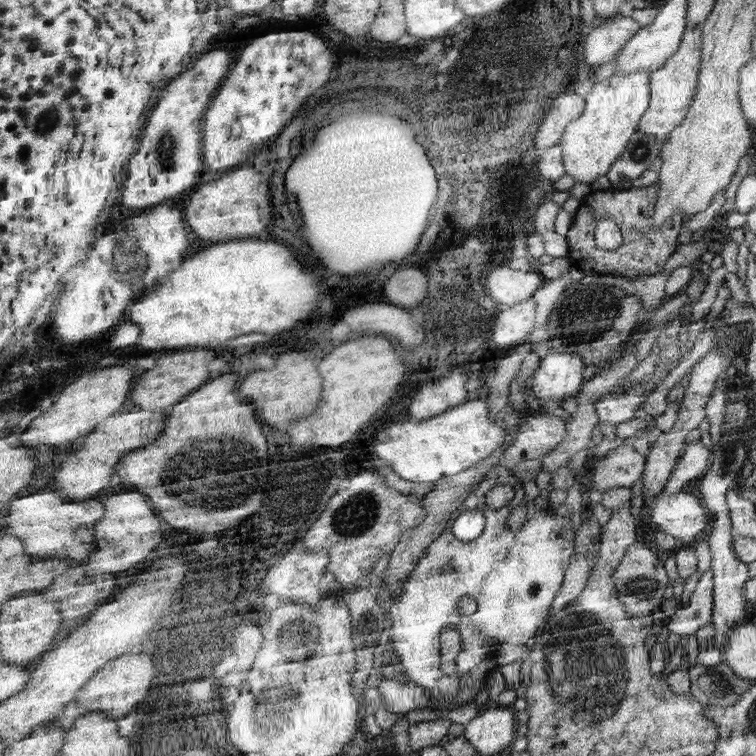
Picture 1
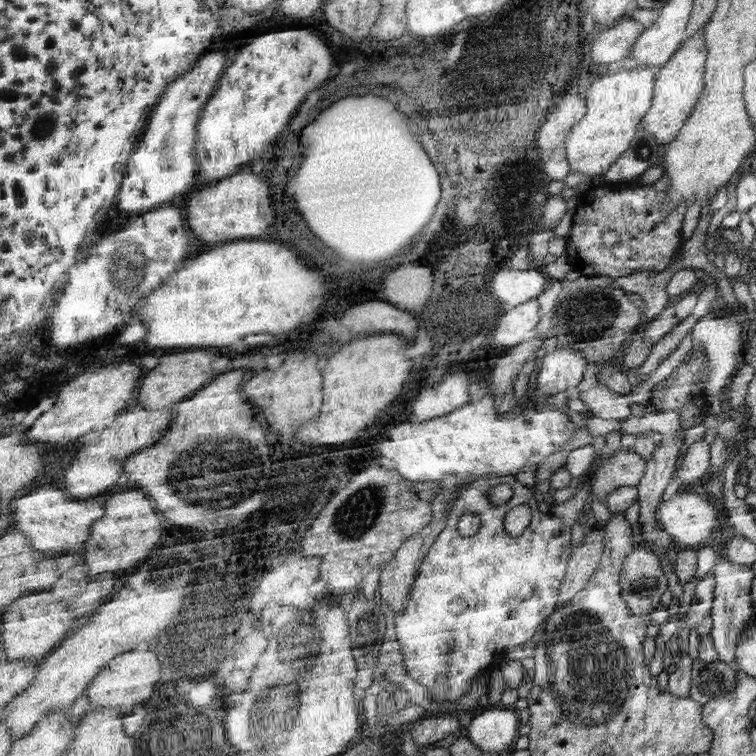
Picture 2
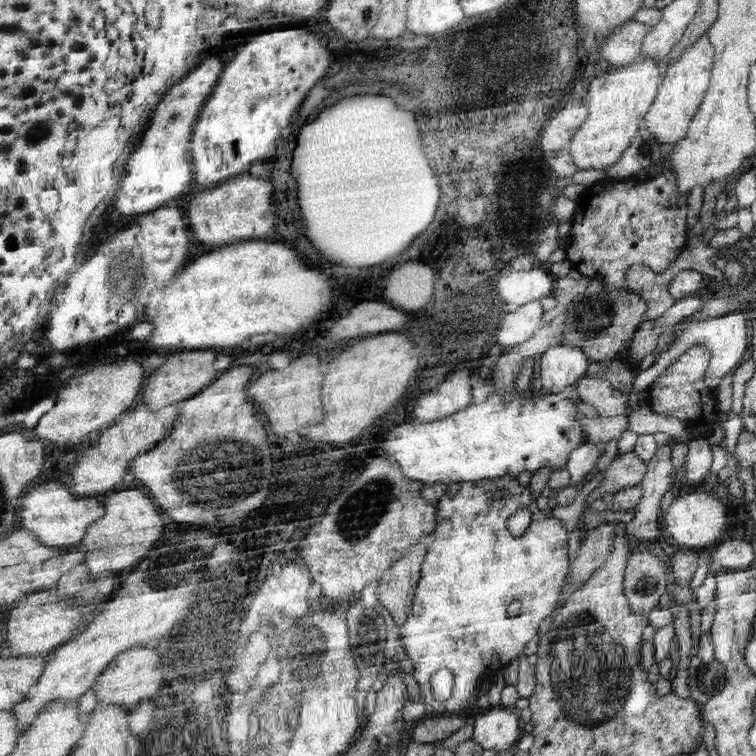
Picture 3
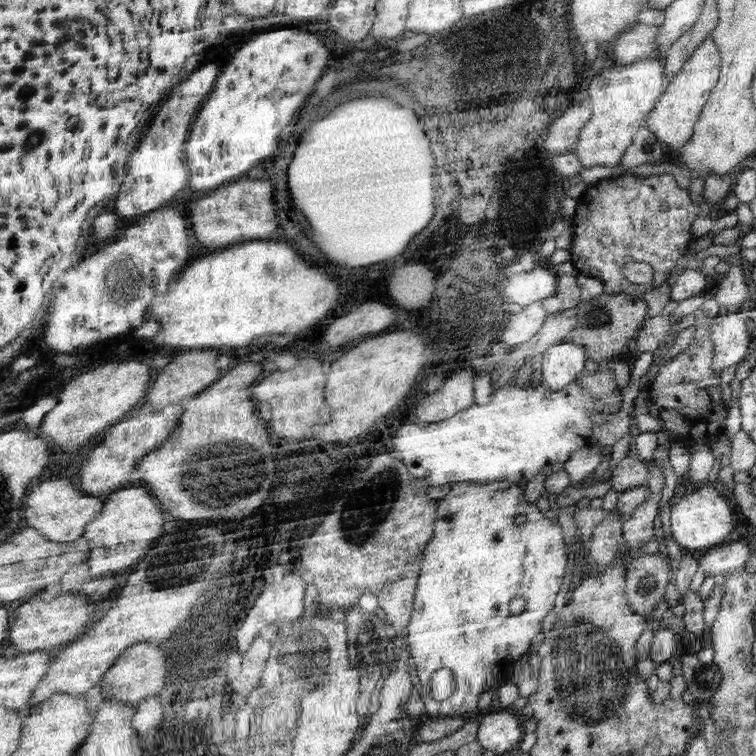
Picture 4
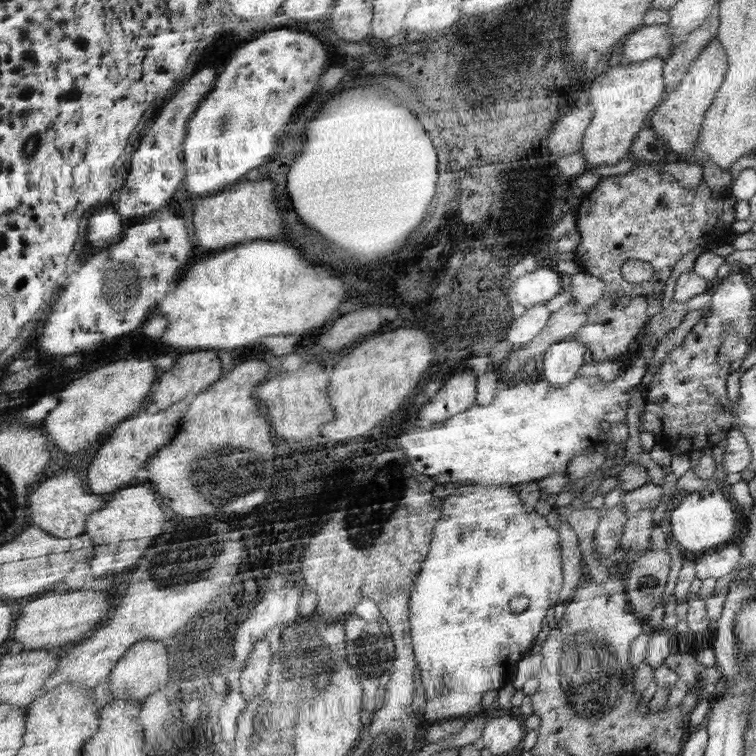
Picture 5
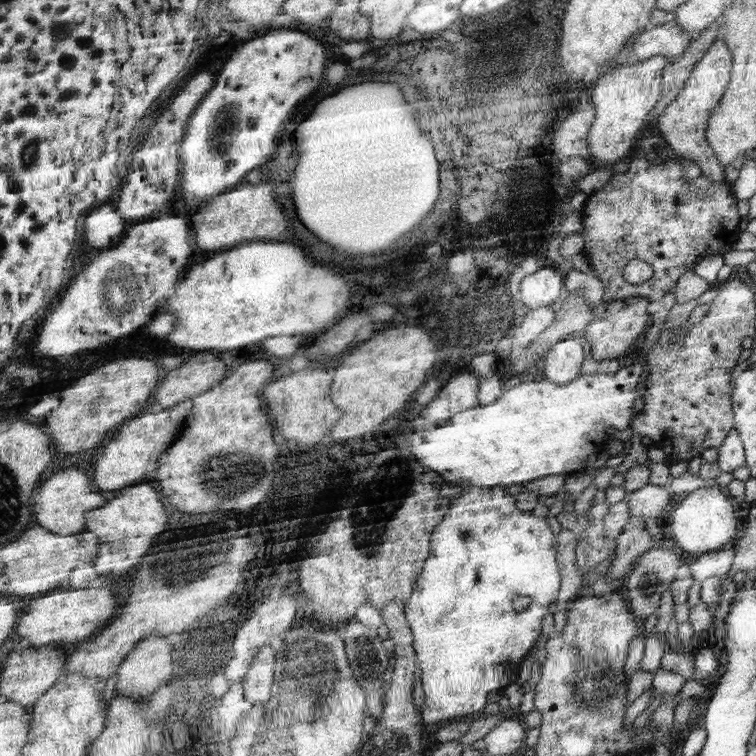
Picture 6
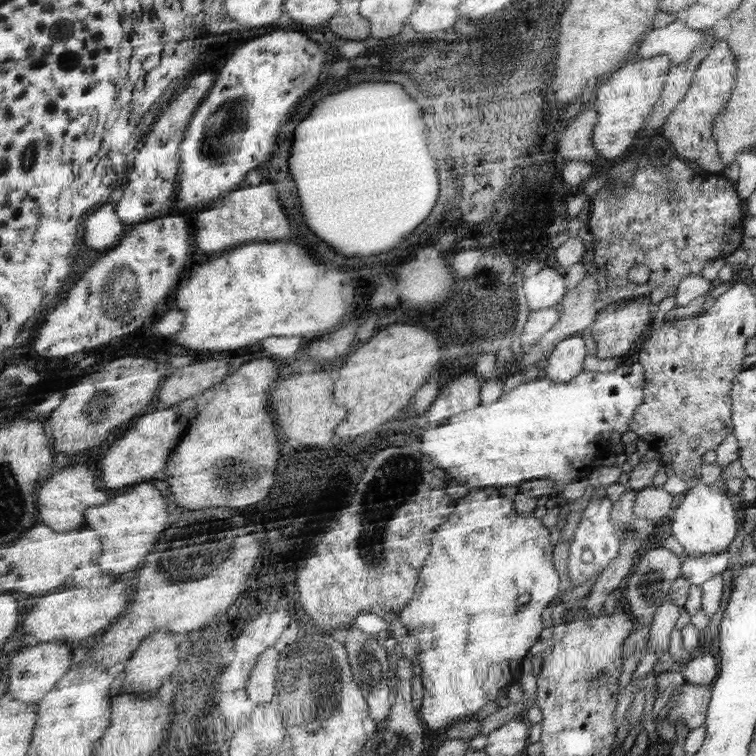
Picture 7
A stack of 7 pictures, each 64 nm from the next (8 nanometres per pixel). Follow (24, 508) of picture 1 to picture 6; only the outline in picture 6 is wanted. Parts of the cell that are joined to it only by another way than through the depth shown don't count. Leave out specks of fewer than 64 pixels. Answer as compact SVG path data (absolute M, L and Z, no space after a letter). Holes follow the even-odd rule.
M69 468L57 472L53 478L49 478L39 492L35 494L33 512L37 516L37 522L51 532L57 532L61 536L73 536L73 532L85 530L85 514L95 508L103 508L107 504L107 498L101 492L93 490L91 474L79 468Z

